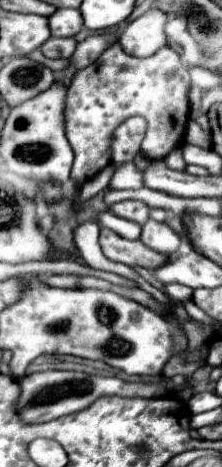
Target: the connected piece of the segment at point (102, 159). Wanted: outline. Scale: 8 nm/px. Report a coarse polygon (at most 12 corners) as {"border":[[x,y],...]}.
{"border":[[111,44],[69,84],[71,180],[107,166],[113,130],[149,124],[145,156],[183,142],[189,72],[173,48]]}

